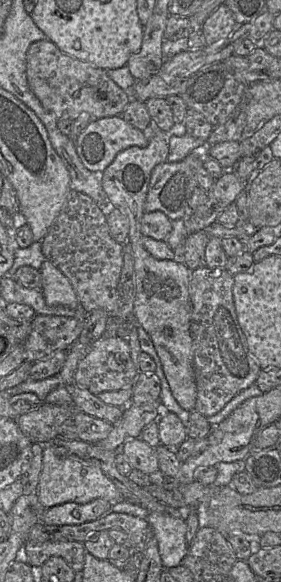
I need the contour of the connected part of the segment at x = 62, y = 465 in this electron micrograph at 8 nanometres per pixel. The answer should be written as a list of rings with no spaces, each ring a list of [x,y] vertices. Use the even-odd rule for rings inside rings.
[[[51,444],[45,446],[43,450],[42,472],[37,487],[37,495],[46,508],[67,502],[86,504],[100,498],[112,503],[124,501],[115,484],[98,466],[76,455],[59,456],[55,454]]]

